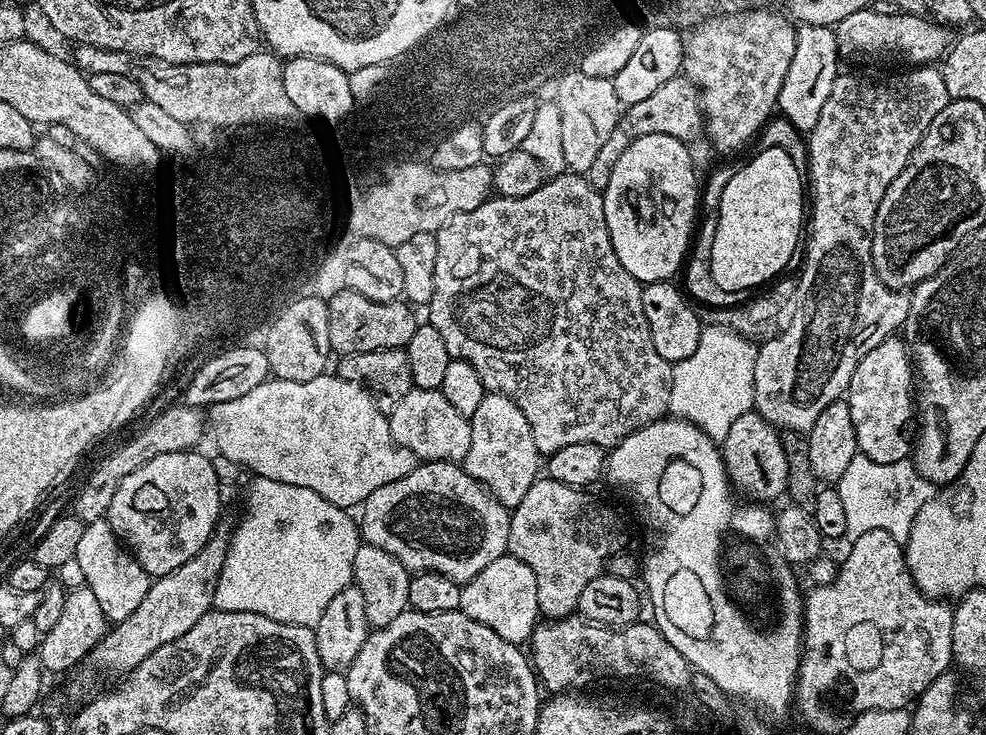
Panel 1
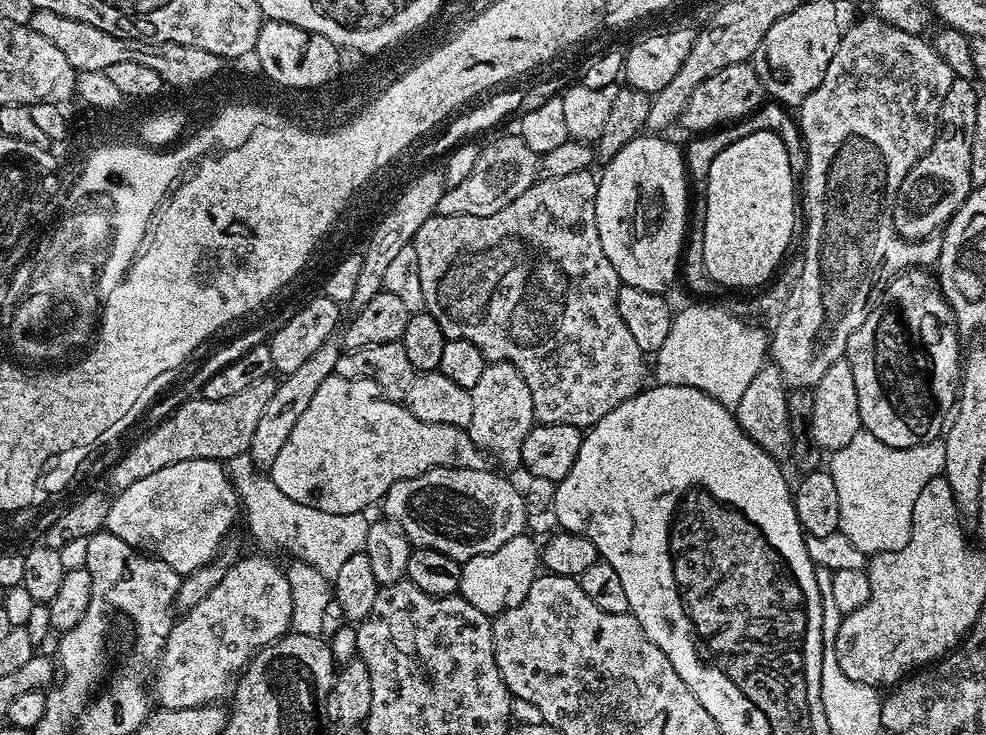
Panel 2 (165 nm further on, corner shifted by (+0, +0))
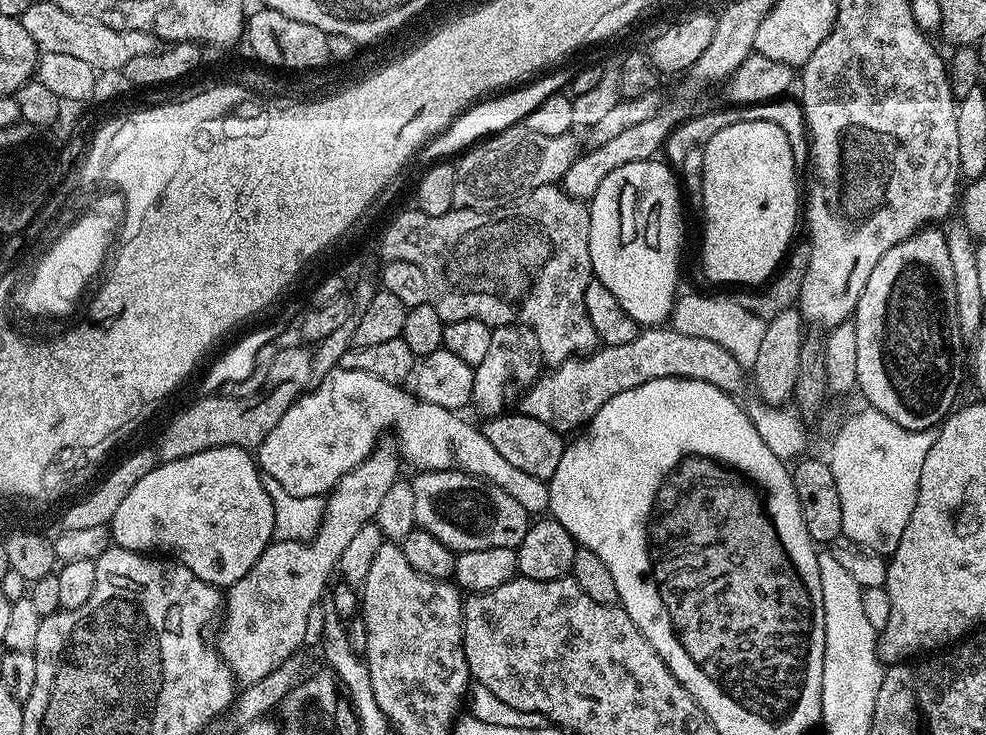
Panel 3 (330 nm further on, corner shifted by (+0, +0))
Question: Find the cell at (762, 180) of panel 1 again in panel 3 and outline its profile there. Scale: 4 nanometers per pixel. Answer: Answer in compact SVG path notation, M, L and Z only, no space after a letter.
M734 122L734 126L725 126L723 130L718 130L718 134L714 134L714 138L710 138L710 142L706 142L704 174L700 178L700 196L702 201L704 200L704 272L714 283L760 286L781 267L793 243L792 235L796 232L796 211L799 208L801 211L802 208L802 196L800 200L796 180L798 180L798 174L794 170L794 154L790 154L790 138L786 138L782 126L774 126L774 122Z

